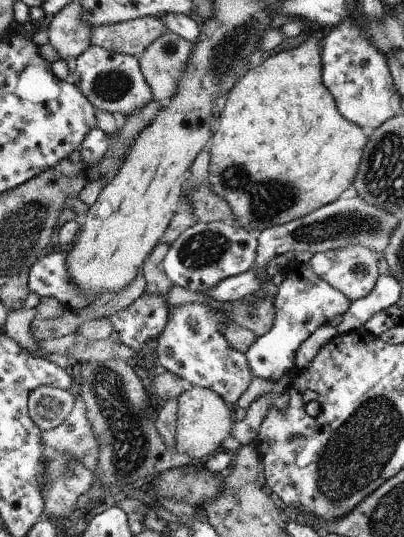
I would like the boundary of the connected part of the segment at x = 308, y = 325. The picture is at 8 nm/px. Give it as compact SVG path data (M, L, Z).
M295 262L286 267L284 280L273 296L273 303L275 319L270 332L257 338L245 355L254 376L275 382L295 370L295 354L302 343L338 314L343 315L352 301L312 272L307 264Z

